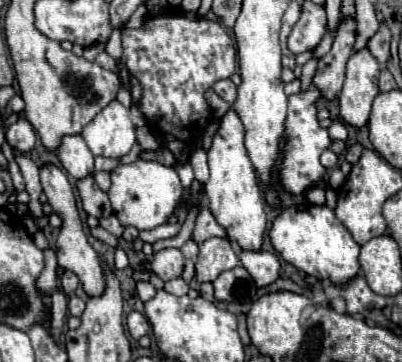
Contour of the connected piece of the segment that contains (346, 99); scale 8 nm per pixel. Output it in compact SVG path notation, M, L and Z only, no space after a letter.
M368 48L354 52L346 64L346 80L340 90L340 116L346 124L362 128L368 124L372 102L378 94L380 66Z

